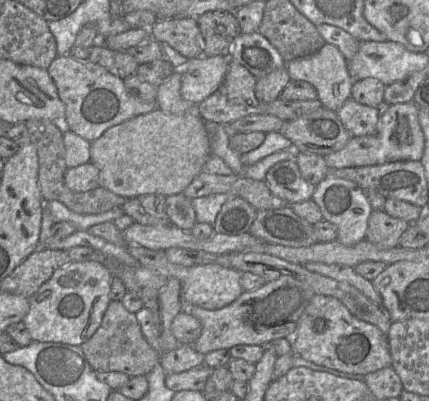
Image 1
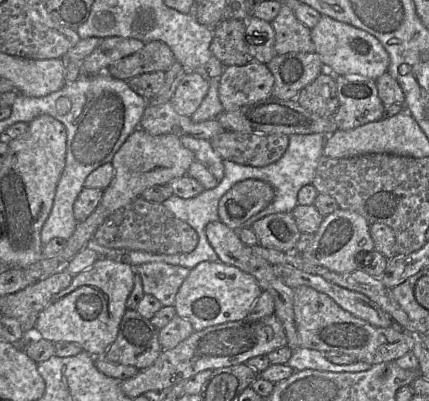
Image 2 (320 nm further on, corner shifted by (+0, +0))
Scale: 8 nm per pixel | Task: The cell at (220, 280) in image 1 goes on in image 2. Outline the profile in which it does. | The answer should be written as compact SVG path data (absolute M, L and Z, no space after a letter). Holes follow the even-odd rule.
M203 261L190 269L174 302L176 315L187 319L194 331L226 322L245 319L262 289L255 278L239 268L218 261Z

